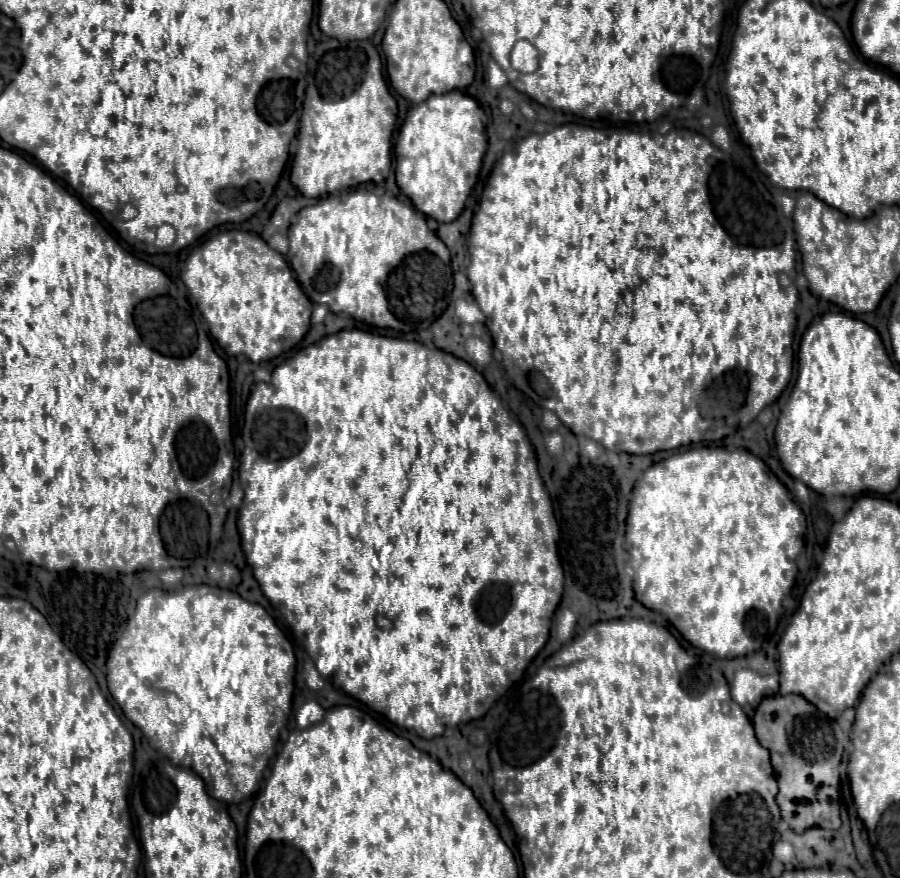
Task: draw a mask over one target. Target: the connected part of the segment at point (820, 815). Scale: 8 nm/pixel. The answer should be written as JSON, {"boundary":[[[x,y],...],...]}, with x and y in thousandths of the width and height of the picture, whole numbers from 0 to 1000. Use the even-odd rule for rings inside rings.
{"boundary":[[[862,790],[844,800],[838,813],[838,831],[842,845],[856,854],[858,872],[867,902],[862,913],[869,923],[869,934],[887,950],[902,941],[933,943],[933,866],[936,843],[929,836],[929,822],[887,790]]]}

